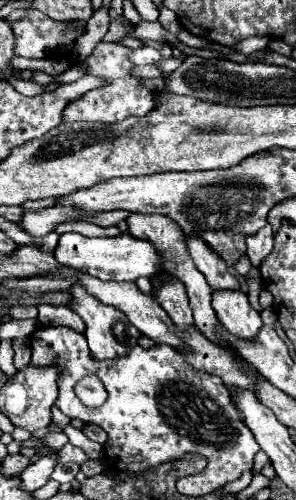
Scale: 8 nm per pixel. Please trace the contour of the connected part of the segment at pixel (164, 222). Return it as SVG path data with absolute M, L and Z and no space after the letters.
M132 213L128 219L128 233L138 237L138 239L148 239L156 245L162 261L164 261L164 271L168 271L170 275L178 277L184 285L186 285L186 291L188 291L188 297L190 297L190 307L194 311L194 325L214 343L220 343L224 347L228 347L228 343L224 343L218 335L216 335L216 325L218 325L218 319L216 319L216 313L210 305L210 299L212 299L212 287L208 285L206 277L196 269L196 265L192 263L190 255L188 255L188 249L184 245L184 235L182 235L182 229L168 217L164 215L154 215L154 213Z

